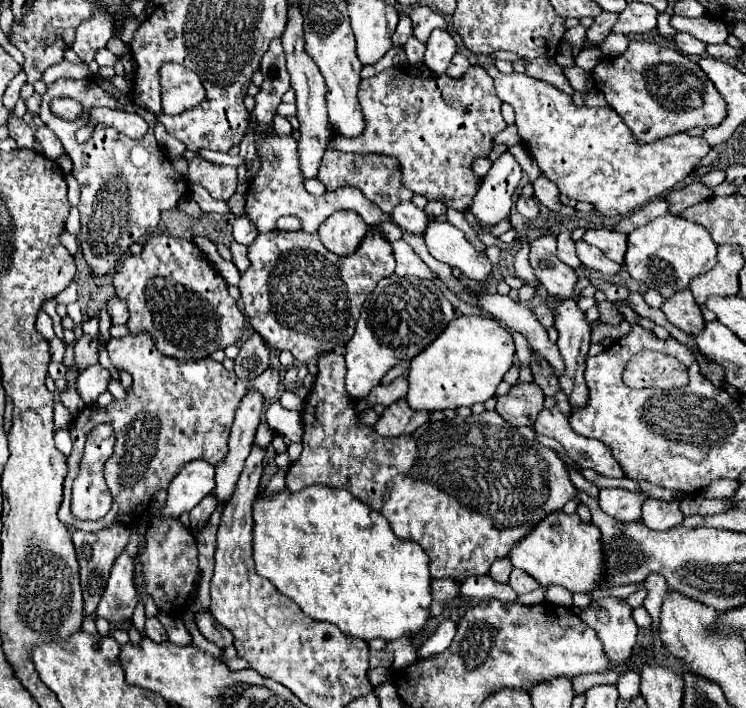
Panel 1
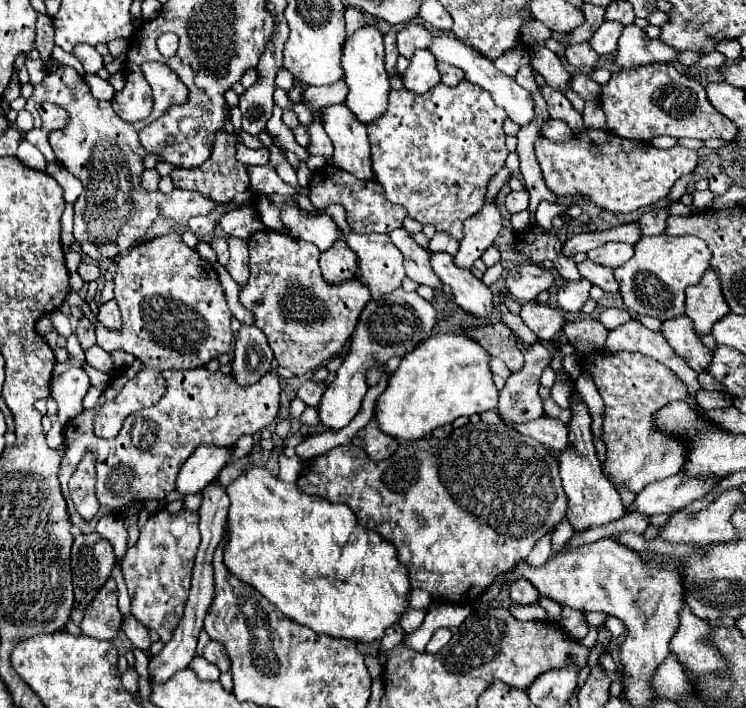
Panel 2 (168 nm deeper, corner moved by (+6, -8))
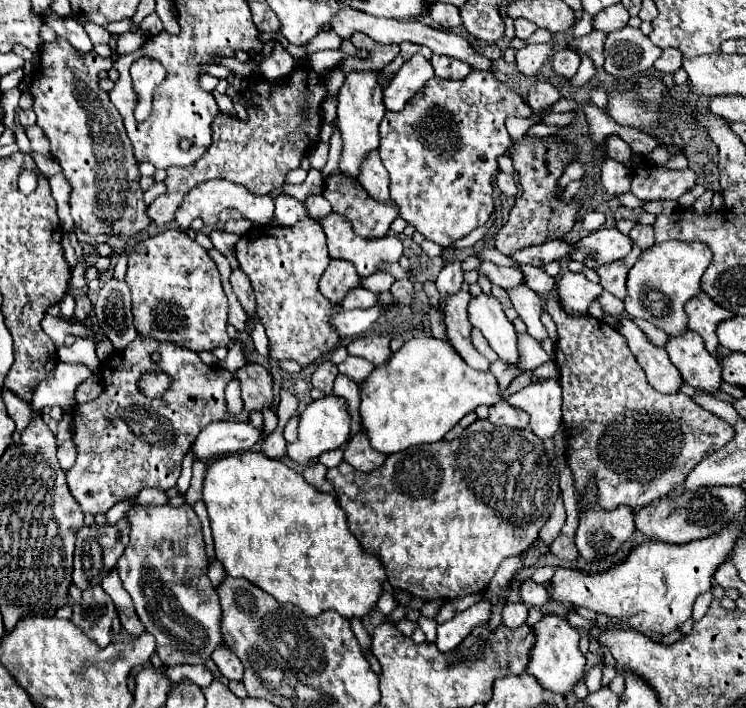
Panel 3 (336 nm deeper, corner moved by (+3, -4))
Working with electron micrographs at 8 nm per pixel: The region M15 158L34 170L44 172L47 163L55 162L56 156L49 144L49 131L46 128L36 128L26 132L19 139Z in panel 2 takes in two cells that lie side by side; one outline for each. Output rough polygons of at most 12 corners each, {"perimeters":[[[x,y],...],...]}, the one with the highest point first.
{"perimeters":[[[36,128],[23,137],[44,155],[47,163],[56,156],[49,144],[49,131]],[[24,137],[19,139],[15,158],[26,166],[46,170],[44,155]]]}

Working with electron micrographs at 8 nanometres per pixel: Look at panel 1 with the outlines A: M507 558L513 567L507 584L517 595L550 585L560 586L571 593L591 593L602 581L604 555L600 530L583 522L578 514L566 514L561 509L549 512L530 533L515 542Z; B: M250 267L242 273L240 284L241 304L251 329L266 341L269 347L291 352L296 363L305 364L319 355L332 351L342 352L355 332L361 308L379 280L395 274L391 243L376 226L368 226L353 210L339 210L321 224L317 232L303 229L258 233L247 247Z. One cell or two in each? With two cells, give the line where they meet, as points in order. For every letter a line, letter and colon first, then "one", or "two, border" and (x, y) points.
A: two, border (513, 568), (523, 569), (541, 585)
B: two, border (370, 226), (355, 249), (347, 255), (331, 252), (321, 243), (317, 232)

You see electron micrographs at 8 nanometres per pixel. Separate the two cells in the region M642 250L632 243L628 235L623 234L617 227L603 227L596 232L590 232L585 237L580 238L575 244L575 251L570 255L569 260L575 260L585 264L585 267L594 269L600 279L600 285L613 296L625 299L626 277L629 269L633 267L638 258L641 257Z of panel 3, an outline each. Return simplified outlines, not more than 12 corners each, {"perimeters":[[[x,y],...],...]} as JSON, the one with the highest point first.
{"perimeters":[[[617,227],[580,238],[569,260],[595,269],[626,258],[631,238]],[[632,243],[622,260],[599,265],[600,285],[625,299],[626,277],[642,250]]]}

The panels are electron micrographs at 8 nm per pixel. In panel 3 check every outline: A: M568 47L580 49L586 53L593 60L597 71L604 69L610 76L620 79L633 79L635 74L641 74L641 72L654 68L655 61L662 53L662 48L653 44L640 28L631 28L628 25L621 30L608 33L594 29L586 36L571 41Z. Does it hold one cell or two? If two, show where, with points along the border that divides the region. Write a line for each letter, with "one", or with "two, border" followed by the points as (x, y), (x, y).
A: two, border (607, 33), (603, 48), (604, 68)

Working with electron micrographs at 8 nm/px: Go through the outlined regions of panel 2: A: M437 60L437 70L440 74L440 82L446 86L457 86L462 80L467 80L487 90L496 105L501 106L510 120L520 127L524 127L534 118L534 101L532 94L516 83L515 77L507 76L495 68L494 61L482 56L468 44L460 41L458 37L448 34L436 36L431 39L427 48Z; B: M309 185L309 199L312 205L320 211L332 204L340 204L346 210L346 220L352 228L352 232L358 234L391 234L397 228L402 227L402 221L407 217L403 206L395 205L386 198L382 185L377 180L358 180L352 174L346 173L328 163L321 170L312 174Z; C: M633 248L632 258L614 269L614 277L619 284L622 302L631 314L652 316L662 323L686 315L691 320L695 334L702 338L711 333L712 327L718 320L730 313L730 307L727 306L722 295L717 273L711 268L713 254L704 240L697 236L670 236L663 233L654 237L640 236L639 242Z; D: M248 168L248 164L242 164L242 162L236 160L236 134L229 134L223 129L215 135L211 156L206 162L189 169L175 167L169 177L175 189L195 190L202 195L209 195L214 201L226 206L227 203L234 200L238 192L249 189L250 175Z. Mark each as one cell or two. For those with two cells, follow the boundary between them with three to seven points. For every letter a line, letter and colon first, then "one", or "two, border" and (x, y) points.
A: two, border (437, 63), (441, 61), (458, 67), (465, 78)
B: one
C: two, border (710, 266), (697, 283), (690, 285), (684, 291), (685, 314)
D: one

